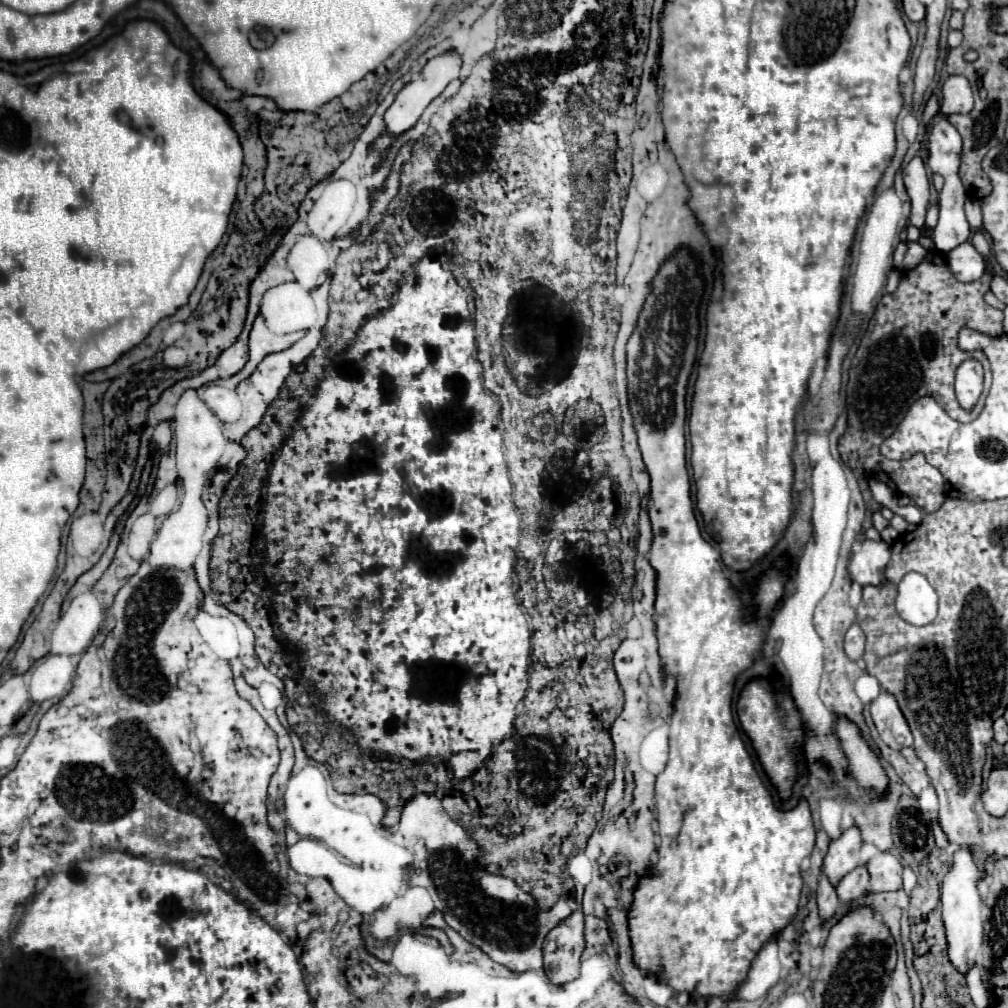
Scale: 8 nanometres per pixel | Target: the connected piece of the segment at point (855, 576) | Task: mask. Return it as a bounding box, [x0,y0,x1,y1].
[848,541,890,585]

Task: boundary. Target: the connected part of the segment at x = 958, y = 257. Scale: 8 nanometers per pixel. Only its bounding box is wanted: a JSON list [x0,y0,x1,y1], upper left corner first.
[948,241,986,283]

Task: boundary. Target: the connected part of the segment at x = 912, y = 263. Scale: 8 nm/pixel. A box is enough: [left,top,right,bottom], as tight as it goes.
[904,243,924,269]

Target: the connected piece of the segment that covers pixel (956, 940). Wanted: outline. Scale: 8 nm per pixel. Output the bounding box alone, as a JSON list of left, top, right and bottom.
[940,847,982,973]

